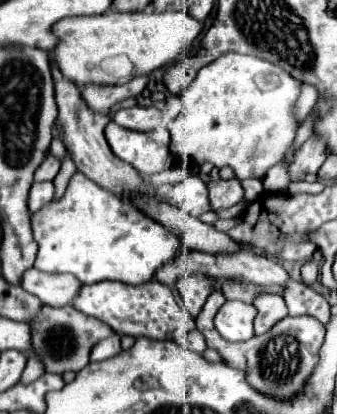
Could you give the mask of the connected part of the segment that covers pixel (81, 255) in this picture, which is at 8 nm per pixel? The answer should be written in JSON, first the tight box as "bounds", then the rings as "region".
{"bounds":[31,171,183,285],"region":[[[79,171],[61,199],[31,213],[31,227],[39,245],[35,267],[47,273],[71,273],[85,285],[107,279],[127,285],[147,283],[161,265],[177,259],[183,247],[173,231],[119,201]]]}

